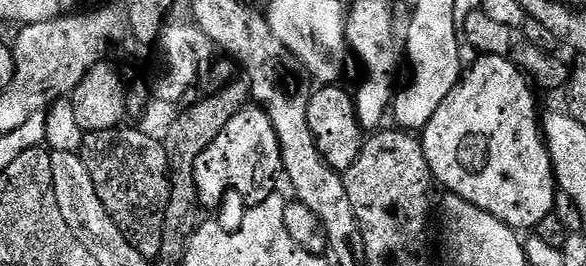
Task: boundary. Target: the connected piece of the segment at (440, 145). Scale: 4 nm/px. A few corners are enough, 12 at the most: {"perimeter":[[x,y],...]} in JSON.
{"perimeter":[[477,58],[422,130],[433,180],[515,229],[558,192],[529,80]]}

